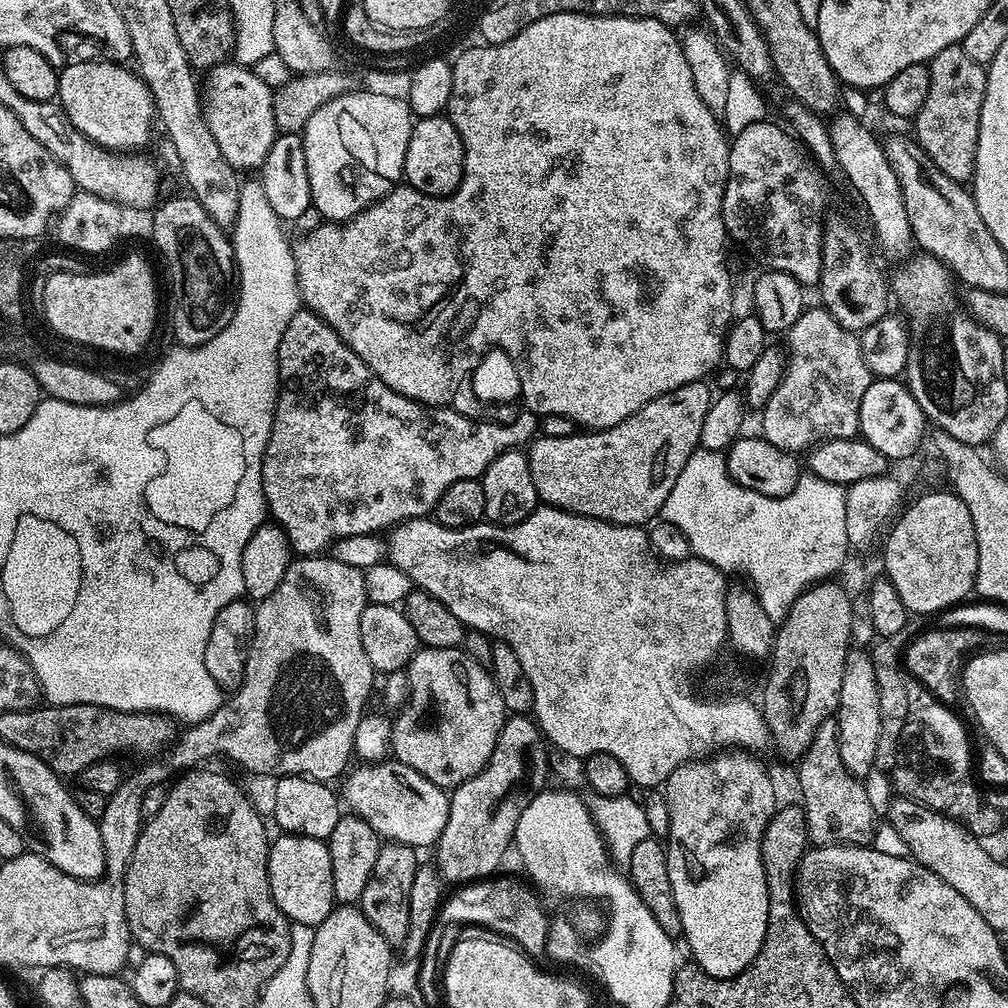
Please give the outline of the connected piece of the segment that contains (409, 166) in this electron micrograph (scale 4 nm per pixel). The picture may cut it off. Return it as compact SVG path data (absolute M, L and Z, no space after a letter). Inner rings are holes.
M447 115L425 116L417 119L412 126L410 142L404 155L404 175L407 187L418 190L423 196L451 196L464 177L464 143L458 130Z

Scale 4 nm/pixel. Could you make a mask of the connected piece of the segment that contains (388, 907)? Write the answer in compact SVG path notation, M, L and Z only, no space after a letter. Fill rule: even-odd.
M385 843L378 854L378 862L374 862L370 882L366 882L366 890L362 890L362 898L358 902L370 926L393 946L403 945L410 930L410 885L418 867L416 856L417 849L409 844Z

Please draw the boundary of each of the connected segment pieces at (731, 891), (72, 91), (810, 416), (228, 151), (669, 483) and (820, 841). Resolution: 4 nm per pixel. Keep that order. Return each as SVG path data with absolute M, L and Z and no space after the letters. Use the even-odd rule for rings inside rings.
M736 752L733 754L716 754L711 758L701 758L683 764L678 770L668 775L662 791L666 802L670 806L670 830L674 830L674 836L694 850L696 860L700 862L702 870L710 872L692 872L692 876L684 876L682 870L670 872L670 890L674 898L674 906L678 910L678 918L682 922L682 940L688 943L692 951L691 959L704 971L719 980L730 980L740 972L745 972L754 962L762 942L766 938L766 926L768 925L768 887L766 886L766 874L762 866L762 854L760 844L754 842L758 834L763 834L770 818L778 807L776 801L776 784L772 776L759 764L757 757L752 754ZM720 838L732 838L744 840L744 842L730 842L730 844L718 844ZM736 876L752 876L746 878L744 884L732 884L736 882Z
M87 60L81 64L65 64L59 69L58 103L70 122L86 138L109 150L132 154L144 148L152 136L156 116L151 90L143 78L120 62Z
M823 306L815 307L809 307L800 315L798 322L794 322L794 326L788 328L786 333L788 357L784 372L774 394L770 394L770 402L766 402L766 406L762 409L761 416L764 417L760 420L759 431L764 439L793 454L800 454L800 451L803 453L821 440L853 439L860 430L862 394L866 394L874 379L864 360L860 336L846 330L846 326L835 320Z
M235 62L220 64L211 69L209 76L208 94L206 90L203 101L204 116L223 157L237 170L260 169L278 135L273 88L266 86L251 67Z
M695 380L686 386L678 386L678 390L670 390L670 394L655 396L650 402L646 402L646 406L642 406L634 414L630 414L630 418L618 422L618 426L613 428L588 430L580 434L584 436L537 435L526 448L537 501L550 508L560 508L563 512L605 520L607 524L644 526L655 521L666 502L666 494L674 490L674 482L682 473L687 459L700 447L702 421L714 399L714 392L706 385L704 380Z
M829 718L818 726L810 746L799 757L800 792L804 795L802 807L804 820L808 823L808 834L811 843L816 846L868 846L873 843L872 831L876 828L876 812L872 809L872 800L863 788L861 781L846 770L842 762L842 754L838 750L838 726L835 719Z

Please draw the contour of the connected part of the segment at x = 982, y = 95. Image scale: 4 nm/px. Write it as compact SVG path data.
M959 44L938 50L927 63L930 90L922 110L914 117L914 139L922 151L952 180L971 181L976 170L978 130L982 118L982 102L986 98L988 74L985 65L974 62Z

